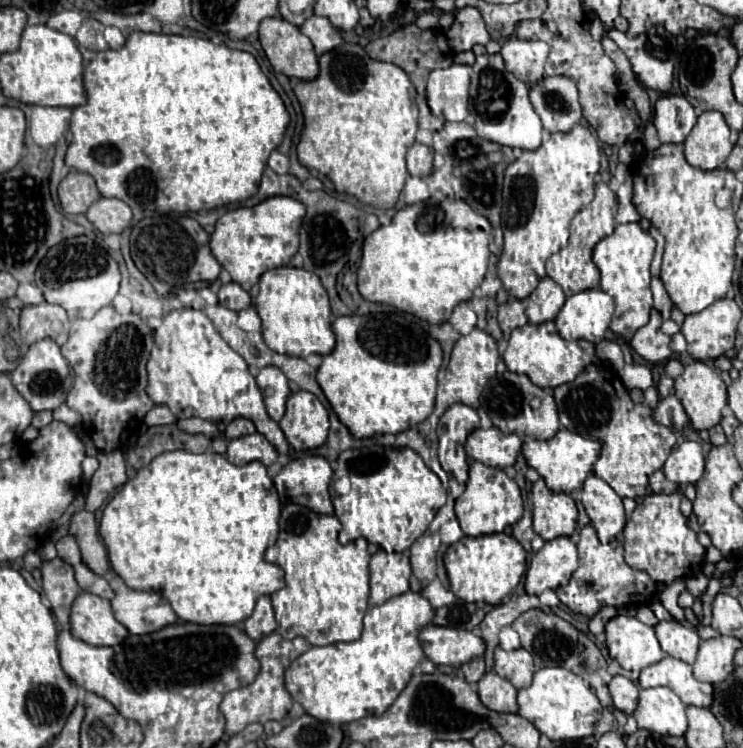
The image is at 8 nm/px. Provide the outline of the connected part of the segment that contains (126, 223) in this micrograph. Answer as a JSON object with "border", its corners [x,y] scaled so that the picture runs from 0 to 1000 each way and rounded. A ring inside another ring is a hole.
{"border":[[[135,263],[116,282],[116,290],[137,314],[148,314],[148,311],[164,311],[170,303],[175,303],[178,282],[162,266]]]}

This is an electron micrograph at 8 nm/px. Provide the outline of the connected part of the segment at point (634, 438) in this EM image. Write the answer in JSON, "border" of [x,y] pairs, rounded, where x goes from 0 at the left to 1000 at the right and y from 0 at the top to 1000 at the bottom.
{"border":[[[791,488],[786,499],[781,499],[775,504],[773,512],[762,512],[754,515],[751,520],[746,520],[746,533],[751,541],[751,555],[754,555],[754,568],[764,576],[778,576],[786,584],[802,584],[810,592],[810,606],[805,611],[805,616],[799,619],[799,635],[813,640],[834,664],[867,664],[869,662],[869,651],[872,651],[872,638],[888,627],[896,616],[896,611],[902,608],[902,603],[910,595],[910,579],[902,571],[886,568],[878,560],[878,552],[869,541],[856,541],[851,539],[845,520],[840,517],[837,507],[832,504],[832,499],[821,491],[821,499],[810,491],[810,488]]]}

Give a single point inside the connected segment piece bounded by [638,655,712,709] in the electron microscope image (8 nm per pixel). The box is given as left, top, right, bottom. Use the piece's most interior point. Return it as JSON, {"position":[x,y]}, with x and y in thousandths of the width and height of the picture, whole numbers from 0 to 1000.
{"position":[900,898]}

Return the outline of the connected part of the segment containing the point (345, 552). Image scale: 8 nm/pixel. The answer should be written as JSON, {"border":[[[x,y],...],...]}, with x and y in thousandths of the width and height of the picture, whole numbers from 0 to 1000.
{"border":[[[382,675],[377,689],[377,715],[374,723],[358,734],[358,750],[374,755],[385,766],[385,785],[366,793],[366,811],[374,830],[374,846],[382,854],[409,852],[417,862],[447,862],[455,857],[479,857],[487,846],[487,825],[495,811],[498,795],[498,739],[495,723],[490,718],[460,729],[455,723],[458,710],[455,694],[450,689],[431,689],[406,675]]]}

